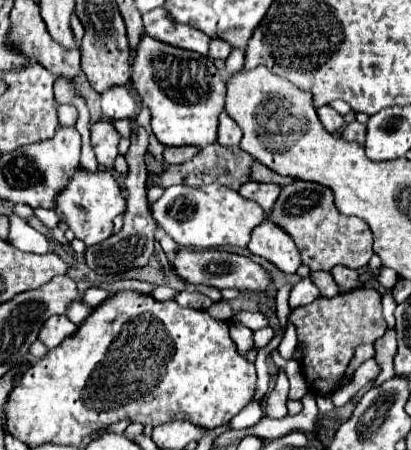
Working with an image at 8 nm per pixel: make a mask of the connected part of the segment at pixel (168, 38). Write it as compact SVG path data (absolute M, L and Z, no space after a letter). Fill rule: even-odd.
M162 7L144 13L142 19L144 19L146 33L152 35L154 39L160 39L160 41L170 43L170 45L180 47L180 49L196 51L200 55L208 53L210 37L206 37L206 33L202 33L202 31L190 27L190 25L174 23Z

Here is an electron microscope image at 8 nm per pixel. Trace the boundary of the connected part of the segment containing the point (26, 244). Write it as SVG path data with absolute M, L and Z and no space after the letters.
M8 213L10 217L10 235L8 235L8 241L18 247L20 251L26 251L26 253L48 253L50 251L50 243L46 239L46 235L42 235L40 231L32 229L26 221L22 221L20 217Z

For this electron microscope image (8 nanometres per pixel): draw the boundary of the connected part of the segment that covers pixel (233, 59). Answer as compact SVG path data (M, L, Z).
M232 49L230 57L226 59L226 75L224 75L224 79L228 81L232 75L242 71L242 65L244 65L244 53L238 51L238 49Z

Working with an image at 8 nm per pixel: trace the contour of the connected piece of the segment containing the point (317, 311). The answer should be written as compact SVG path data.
M358 287L336 297L318 297L308 305L292 309L288 315L288 323L296 327L300 341L298 363L308 391L314 395L334 393L344 379L344 371L356 347L362 343L374 343L378 337L384 335L388 327L382 315L380 293L372 287Z

